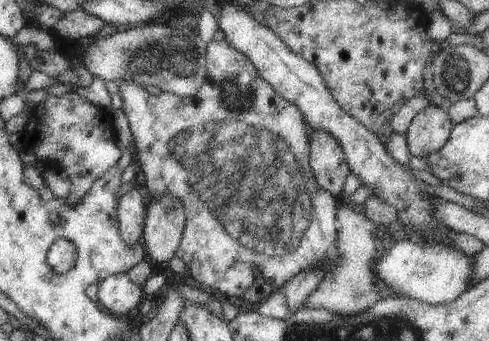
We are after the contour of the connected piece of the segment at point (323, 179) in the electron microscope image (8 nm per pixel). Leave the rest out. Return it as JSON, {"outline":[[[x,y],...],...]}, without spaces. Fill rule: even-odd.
{"outline":[[[312,130],[310,133],[310,168],[320,188],[326,189],[332,196],[338,196],[342,182],[346,178],[345,152],[340,150],[335,136],[324,130]]]}

